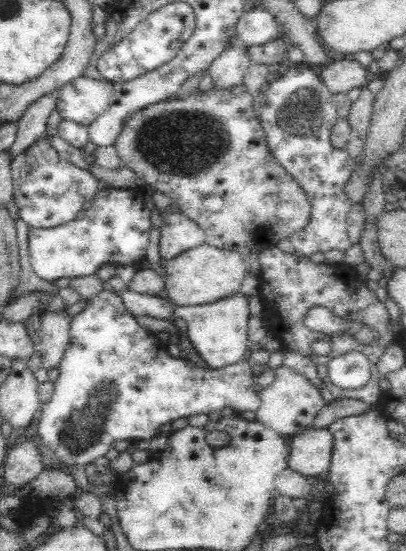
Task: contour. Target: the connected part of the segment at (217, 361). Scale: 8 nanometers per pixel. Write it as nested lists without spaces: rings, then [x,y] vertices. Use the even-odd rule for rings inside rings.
[[[238,293],[224,300],[203,306],[176,306],[176,317],[187,323],[189,342],[203,359],[207,369],[219,369],[245,358],[248,341],[248,322],[251,318],[247,296]]]

